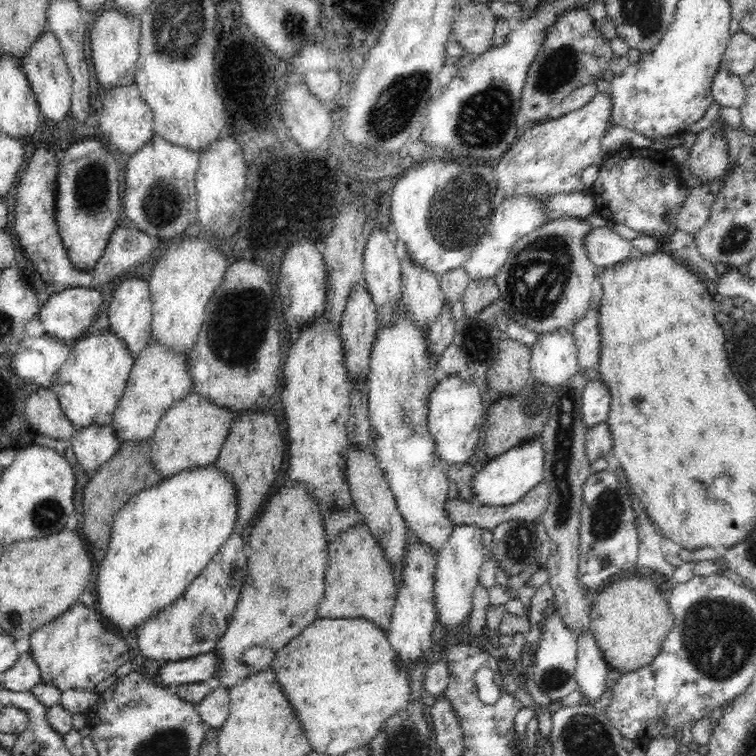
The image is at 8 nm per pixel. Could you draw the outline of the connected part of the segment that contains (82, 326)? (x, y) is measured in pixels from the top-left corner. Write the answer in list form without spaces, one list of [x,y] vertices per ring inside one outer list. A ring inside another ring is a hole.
[[[65,287],[48,298],[48,302],[39,310],[39,319],[46,335],[71,345],[93,328],[102,304],[104,304],[104,298],[98,290]]]

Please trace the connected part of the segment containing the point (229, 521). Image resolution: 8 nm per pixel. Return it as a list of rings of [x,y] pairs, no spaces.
[[[213,464],[206,468],[184,470],[130,496],[128,502],[116,513],[108,550],[98,570],[98,614],[122,632],[137,632],[142,624],[157,616],[160,610],[184,596],[188,586],[204,571],[232,534],[236,514],[233,482]]]

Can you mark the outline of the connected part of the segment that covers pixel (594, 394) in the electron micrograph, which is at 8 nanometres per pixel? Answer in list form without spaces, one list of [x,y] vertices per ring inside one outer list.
[[[601,380],[586,383],[581,398],[581,417],[588,428],[607,420],[611,405],[611,394],[607,384]]]

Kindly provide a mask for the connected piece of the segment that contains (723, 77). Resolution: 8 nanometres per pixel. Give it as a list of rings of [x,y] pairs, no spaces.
[[[721,67],[712,82],[714,101],[721,106],[740,110],[744,106],[744,96],[746,93],[741,78]]]

